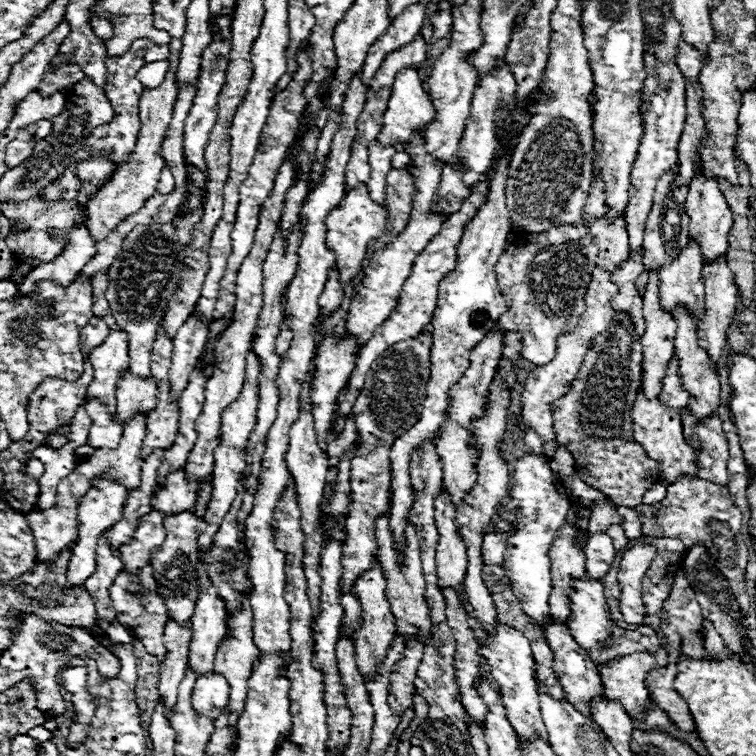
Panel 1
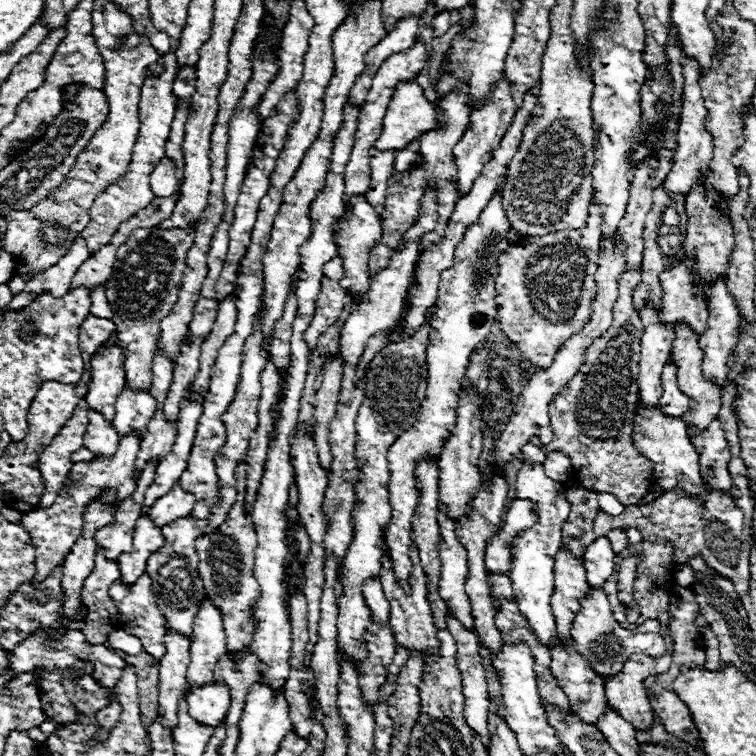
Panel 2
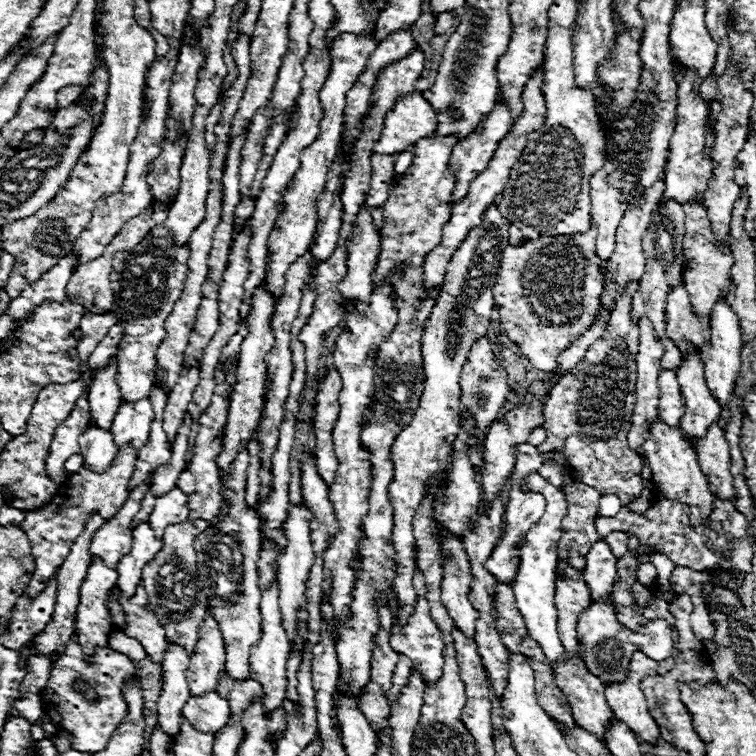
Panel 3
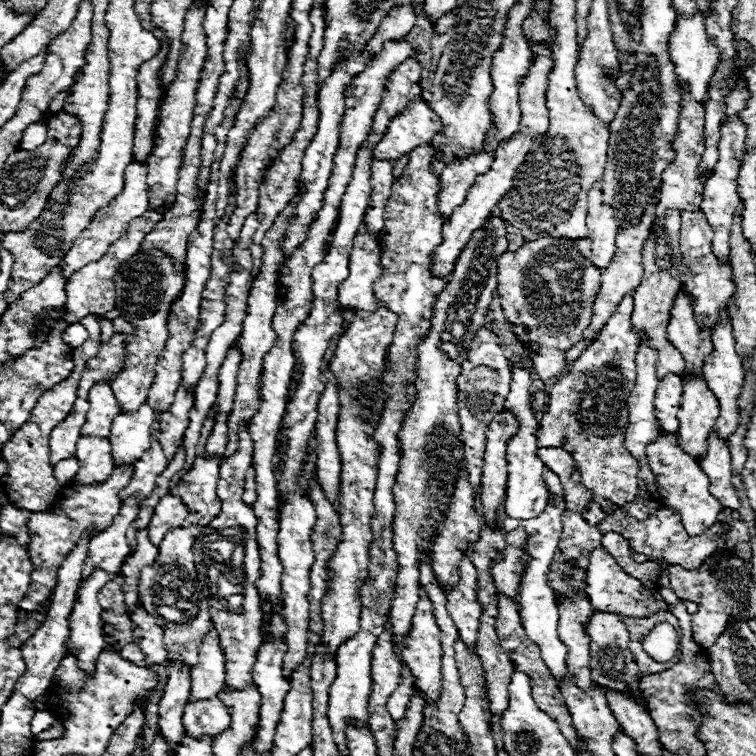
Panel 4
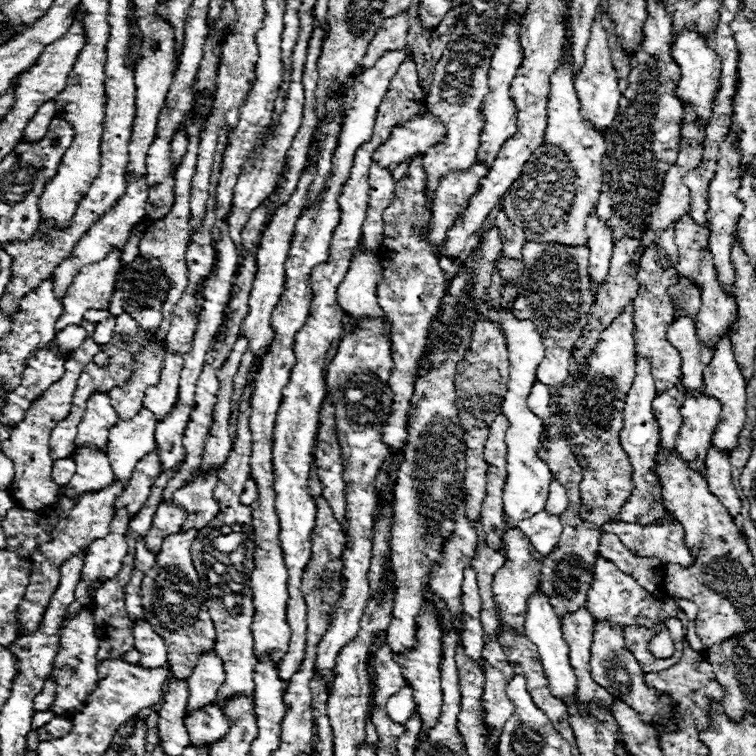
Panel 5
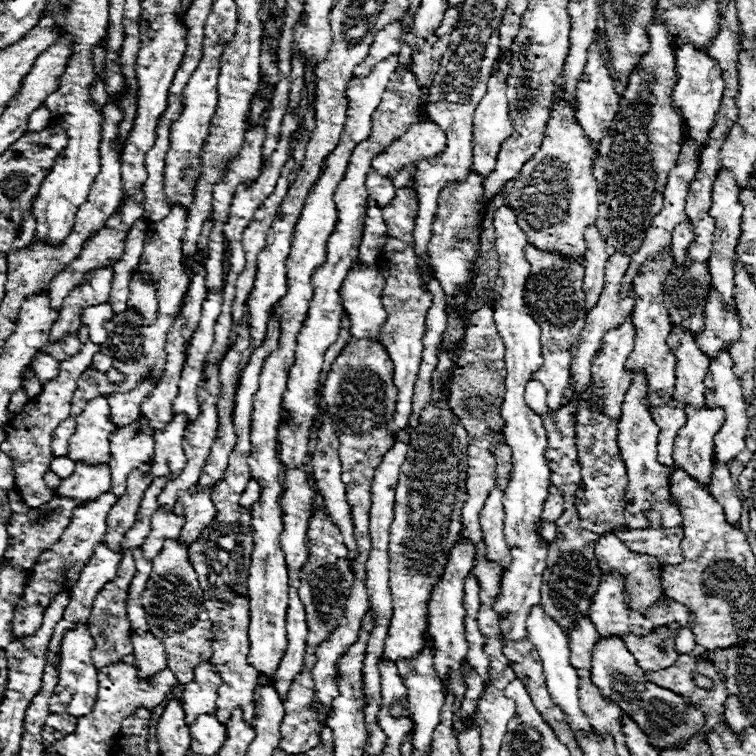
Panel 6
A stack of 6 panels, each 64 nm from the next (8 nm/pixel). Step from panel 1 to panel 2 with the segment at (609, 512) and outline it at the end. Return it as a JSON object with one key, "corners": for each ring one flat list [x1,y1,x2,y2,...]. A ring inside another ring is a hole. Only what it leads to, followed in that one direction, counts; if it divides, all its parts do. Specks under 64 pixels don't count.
{"corners":[[706,484,704,498,692,498,674,492,664,492,666,500,654,500,652,504,642,506,628,506,626,512,620,516,608,516,602,510,598,510,594,520,594,532,596,536,606,536,610,528,630,528,636,526,644,540,648,542,674,542,674,560,676,564,686,564,690,556,702,554,710,568,714,568,718,574,726,576,732,584,738,596,742,598,748,590,750,580,750,544,744,540,742,534,742,510,734,504,734,500,720,490,714,490]]}

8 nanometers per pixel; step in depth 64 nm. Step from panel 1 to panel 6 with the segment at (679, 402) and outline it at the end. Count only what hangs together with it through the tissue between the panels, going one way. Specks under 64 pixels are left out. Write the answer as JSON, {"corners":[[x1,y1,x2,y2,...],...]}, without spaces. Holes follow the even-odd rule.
{"corners":[[672,398,668,400,668,404,664,404,662,408,652,408,650,410,656,426,660,428,658,434,658,462,664,466,672,466,672,450,674,450,674,438,676,432,684,426,686,422,686,414,684,414,684,406,676,404]]}

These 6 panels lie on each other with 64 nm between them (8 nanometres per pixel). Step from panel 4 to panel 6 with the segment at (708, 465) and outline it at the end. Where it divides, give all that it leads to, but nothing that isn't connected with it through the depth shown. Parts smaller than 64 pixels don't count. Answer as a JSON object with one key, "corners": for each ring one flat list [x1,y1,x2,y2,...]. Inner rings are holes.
{"corners":[[714,462,714,470,712,470,712,476,708,482,708,490,716,498,716,502,724,508,726,520,730,524,736,524,740,518,740,512,742,512,742,500,740,500,738,490,732,482,728,464]]}

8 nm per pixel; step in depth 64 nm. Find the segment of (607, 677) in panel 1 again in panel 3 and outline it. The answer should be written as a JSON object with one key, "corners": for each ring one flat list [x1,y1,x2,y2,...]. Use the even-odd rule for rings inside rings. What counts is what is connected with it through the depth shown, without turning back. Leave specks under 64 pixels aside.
{"corners":[[634,652,632,654,632,662,630,662,630,670,626,674,626,680,620,682,620,684,606,684,606,700,614,712,614,716,622,722,628,724,628,728,644,742,654,742,656,736,658,736,658,724,654,722,654,718,650,716,650,710,648,710,648,704,644,700,644,694,640,690,640,682,642,678,646,676,652,676,652,674,662,674,662,672,668,672,670,668,674,666,674,658,668,658,664,662,656,662,648,656,644,656,642,652]]}

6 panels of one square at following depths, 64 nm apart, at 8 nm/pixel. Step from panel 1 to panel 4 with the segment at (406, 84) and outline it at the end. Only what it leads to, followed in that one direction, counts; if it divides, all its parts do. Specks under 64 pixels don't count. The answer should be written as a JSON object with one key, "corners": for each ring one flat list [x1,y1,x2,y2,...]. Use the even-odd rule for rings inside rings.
{"corners":[[416,100,404,112,400,112,392,124,388,124,384,140,380,140,380,144,374,148,374,158,394,162,400,156,410,154,416,146,428,144,440,130,440,118,432,112,432,108,428,108,424,100]]}

